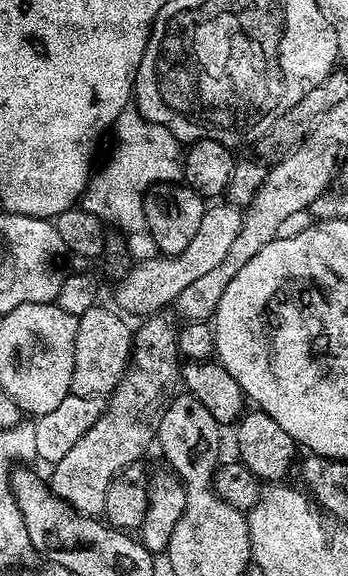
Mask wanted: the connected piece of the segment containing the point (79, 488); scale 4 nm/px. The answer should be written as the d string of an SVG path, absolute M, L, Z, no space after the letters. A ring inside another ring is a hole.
M164 316L145 317L142 322L144 326L135 327L131 357L134 364L129 365L120 377L120 383L107 399L96 423L84 433L78 444L74 444L74 448L70 448L70 452L66 452L66 456L62 456L62 460L58 460L51 467L50 489L53 495L87 518L100 518L103 515L106 492L116 475L121 474L127 466L139 463L140 457L147 452L148 445L156 442L156 430L170 401L168 389L174 384L177 385L178 367L182 362L180 349L176 346L176 330L162 317Z

